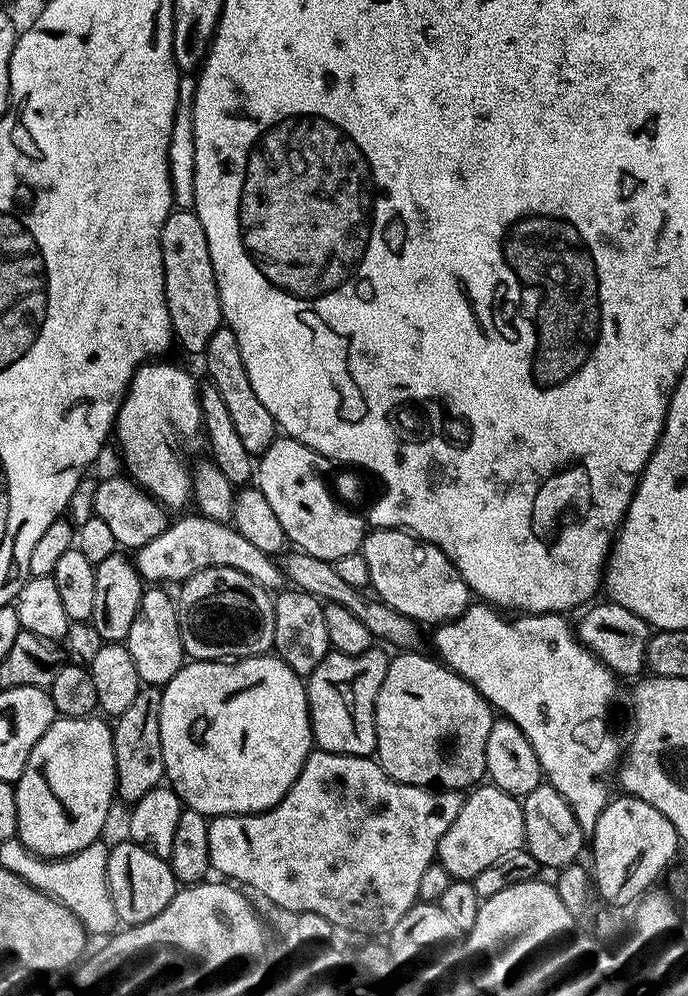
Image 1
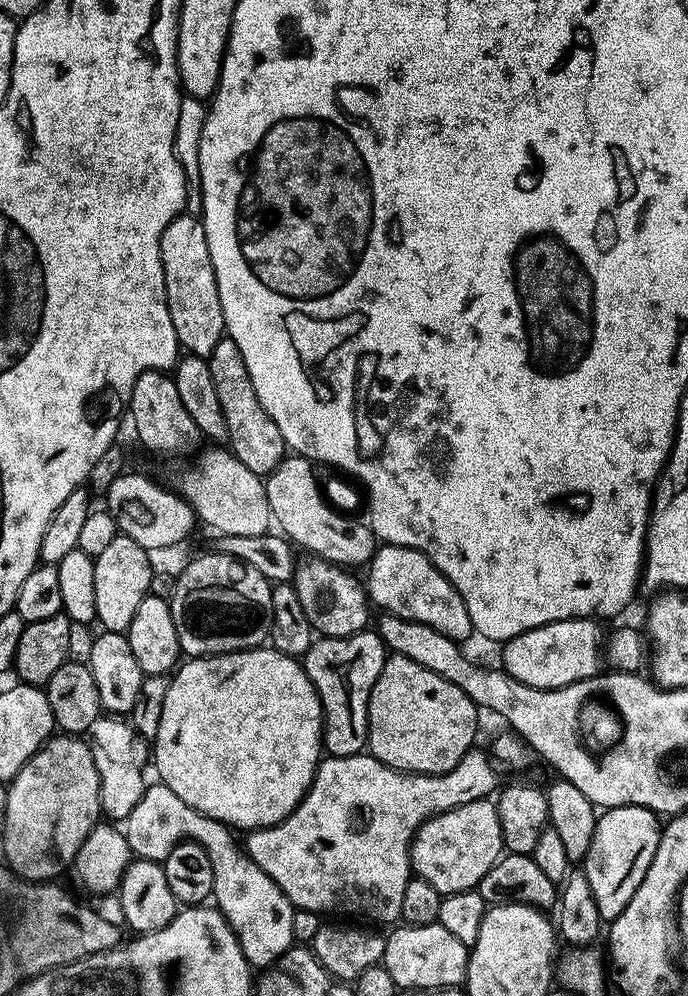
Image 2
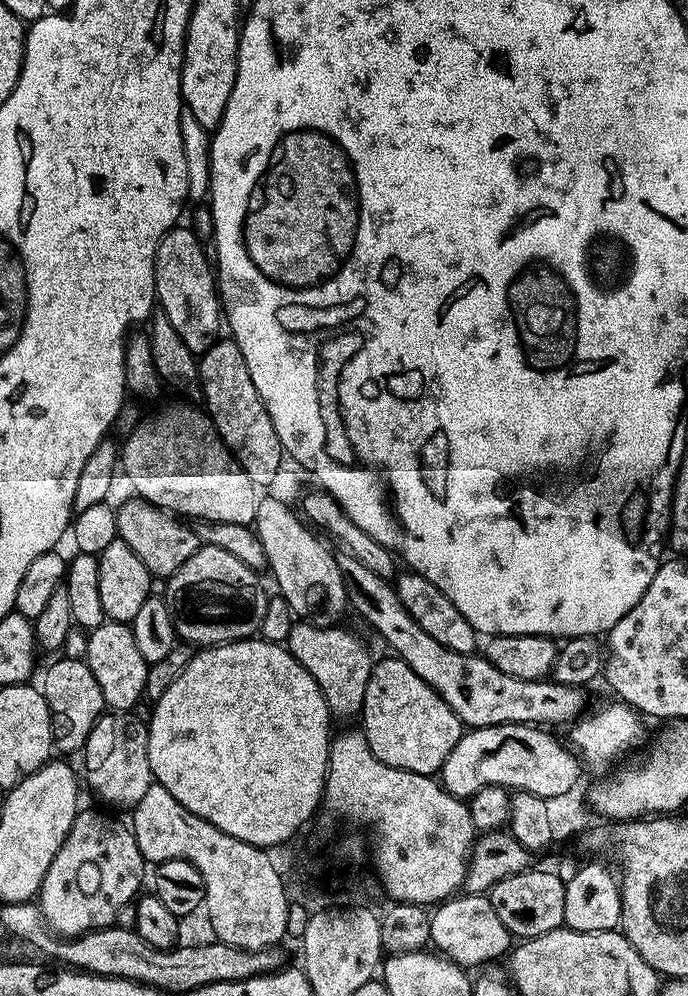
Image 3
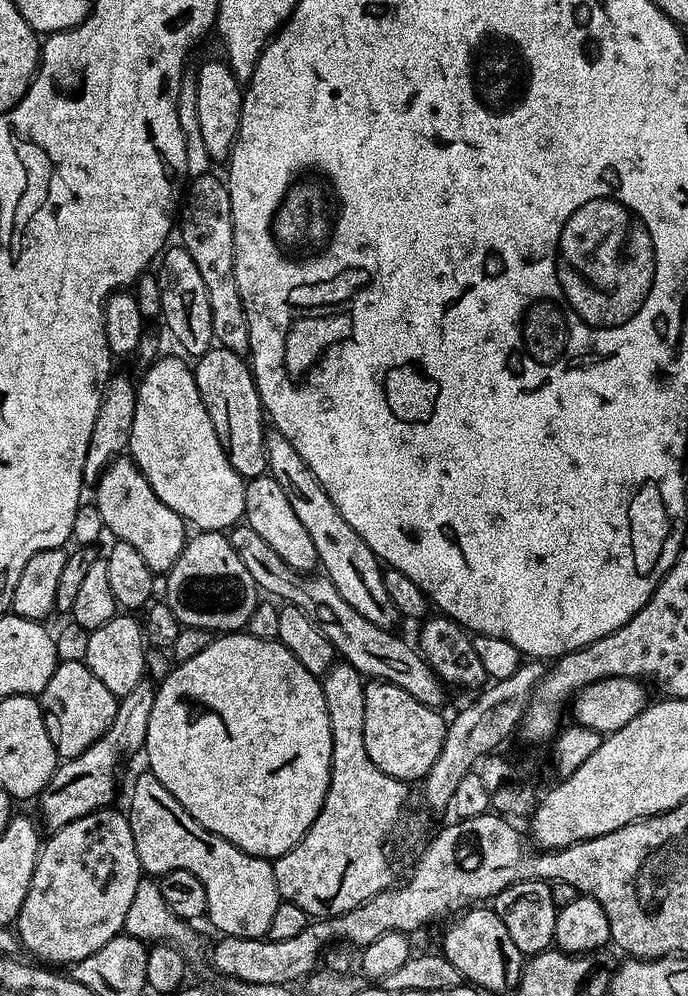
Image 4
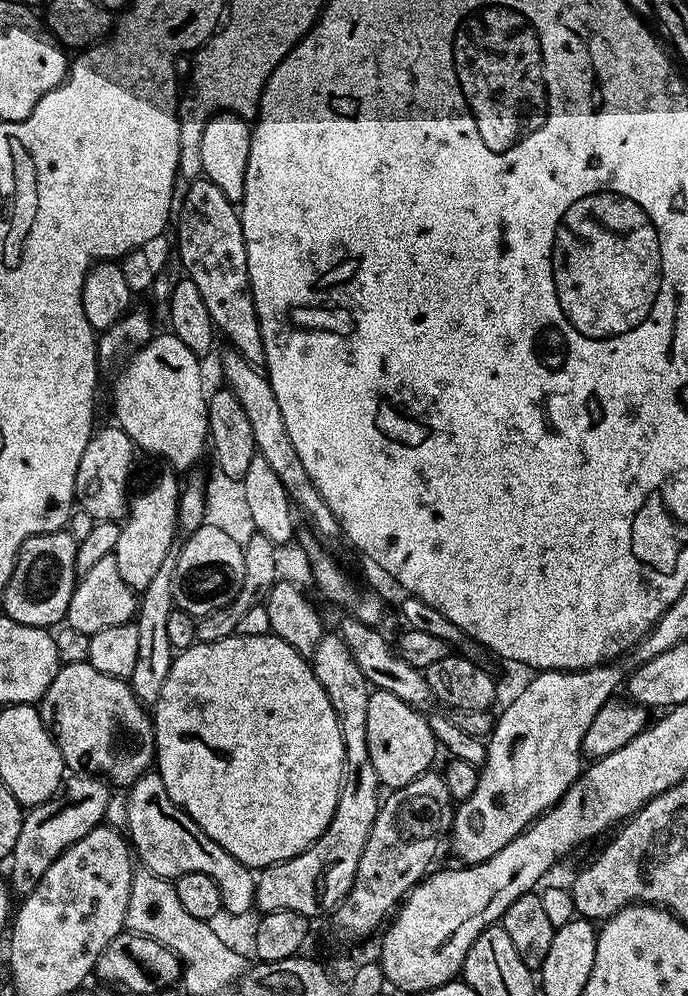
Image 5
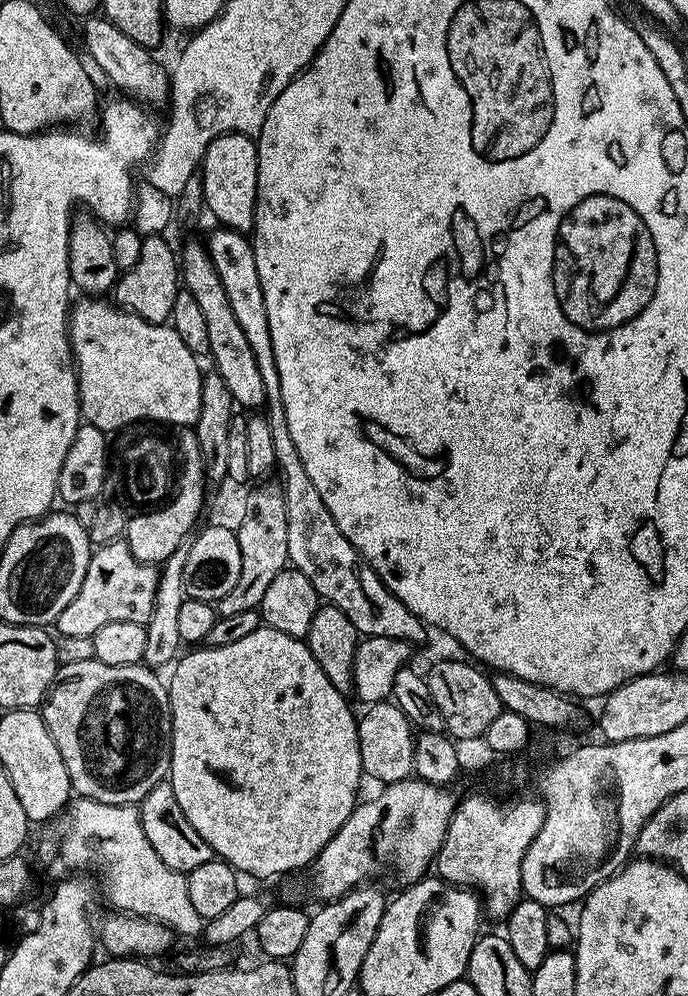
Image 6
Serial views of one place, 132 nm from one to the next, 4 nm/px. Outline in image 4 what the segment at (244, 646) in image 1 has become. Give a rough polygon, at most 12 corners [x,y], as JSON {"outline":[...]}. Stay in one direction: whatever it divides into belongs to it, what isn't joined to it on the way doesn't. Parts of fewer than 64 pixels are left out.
{"outline":[[197,531],[166,574],[181,625],[247,629],[258,603],[224,532]]}

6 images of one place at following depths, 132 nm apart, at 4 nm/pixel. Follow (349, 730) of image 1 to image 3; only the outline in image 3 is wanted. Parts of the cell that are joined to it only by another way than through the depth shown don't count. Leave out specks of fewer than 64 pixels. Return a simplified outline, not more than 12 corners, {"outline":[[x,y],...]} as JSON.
{"outline":[[296,622],[286,647],[333,717],[359,717],[374,656],[344,626]]}

